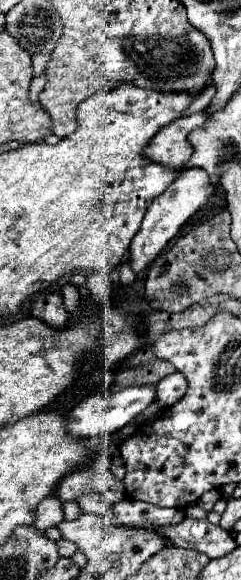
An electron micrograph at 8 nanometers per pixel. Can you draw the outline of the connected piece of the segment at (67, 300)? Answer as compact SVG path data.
M68 283L68 285L64 285L62 297L64 297L64 307L66 307L66 311L68 311L68 313L74 313L74 311L78 309L78 299L80 299L78 289L76 289L72 283Z

